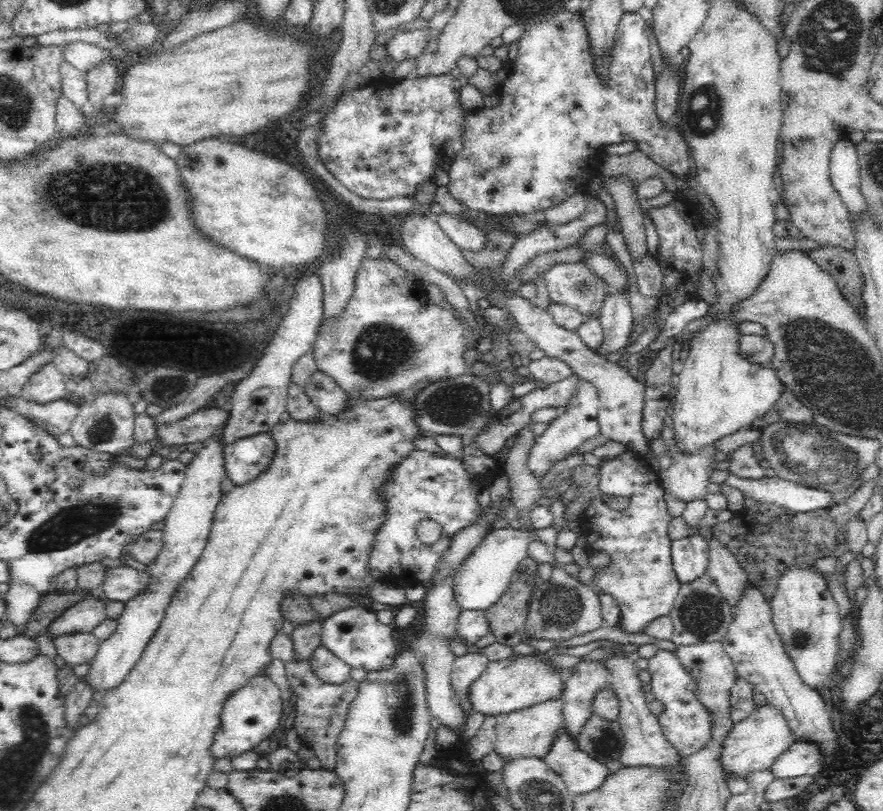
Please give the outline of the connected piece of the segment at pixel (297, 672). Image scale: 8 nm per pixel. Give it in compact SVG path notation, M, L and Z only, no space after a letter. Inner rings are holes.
M282 629L275 632L267 649L271 658L282 660L285 667L286 682L294 689L293 702L297 708L294 726L297 728L297 734L302 744L315 750L315 756L320 759L322 768L334 770L338 755L336 740L346 726L348 710L350 710L350 704L358 694L360 682L350 678L342 684L332 684L320 679L312 667L310 657L303 659L296 657L294 639L292 639L292 635L284 633Z

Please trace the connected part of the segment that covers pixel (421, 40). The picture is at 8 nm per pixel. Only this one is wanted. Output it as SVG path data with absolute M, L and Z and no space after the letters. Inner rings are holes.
M431 28L412 29L407 32L397 32L385 44L389 57L397 64L408 58L418 57L422 52L426 52L425 47L430 33L437 38L439 32L428 31Z

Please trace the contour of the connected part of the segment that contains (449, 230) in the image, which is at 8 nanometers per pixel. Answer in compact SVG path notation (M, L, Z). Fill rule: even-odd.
M442 211L433 215L436 224L449 236L449 239L464 250L479 251L484 246L484 235L473 222L460 215Z

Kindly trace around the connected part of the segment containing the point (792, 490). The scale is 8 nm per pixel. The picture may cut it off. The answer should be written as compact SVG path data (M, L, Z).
M730 473L724 483L740 490L744 498L758 503L772 503L792 512L810 512L832 505L832 493L808 488L778 476L752 480Z

